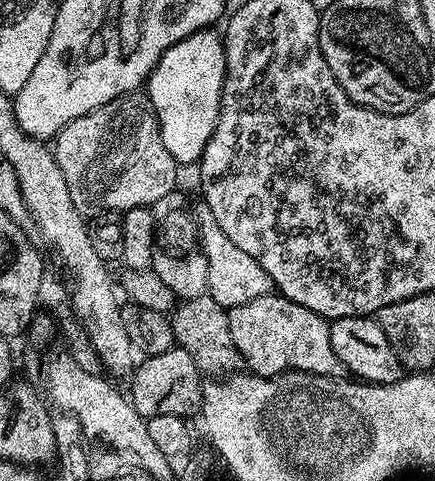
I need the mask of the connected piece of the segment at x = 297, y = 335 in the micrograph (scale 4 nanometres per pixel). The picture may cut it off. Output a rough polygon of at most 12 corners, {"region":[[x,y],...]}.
{"region":[[278,292],[230,307],[250,373],[340,373],[328,319]]}

